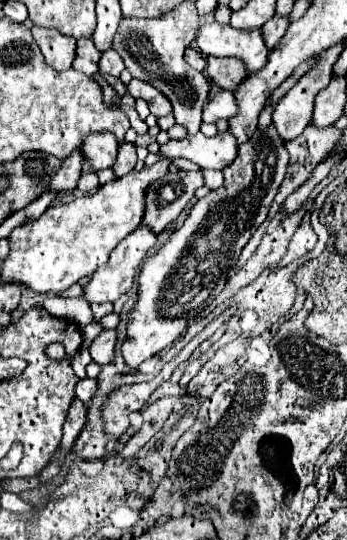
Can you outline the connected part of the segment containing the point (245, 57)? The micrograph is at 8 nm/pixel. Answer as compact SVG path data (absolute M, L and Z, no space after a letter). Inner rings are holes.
M216 21L204 23L198 29L198 51L212 57L236 57L246 67L246 77L258 73L268 61L270 49L262 29L234 29Z

